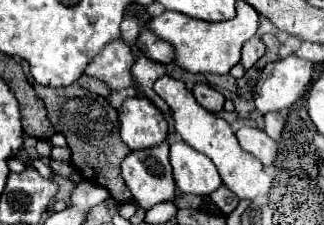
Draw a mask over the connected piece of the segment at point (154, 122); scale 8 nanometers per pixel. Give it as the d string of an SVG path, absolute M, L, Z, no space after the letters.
M144 96L126 98L118 110L120 136L130 150L142 150L164 142L168 124L162 112Z

